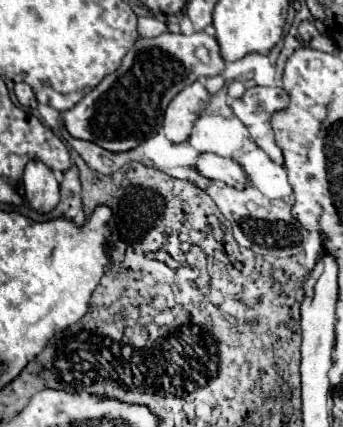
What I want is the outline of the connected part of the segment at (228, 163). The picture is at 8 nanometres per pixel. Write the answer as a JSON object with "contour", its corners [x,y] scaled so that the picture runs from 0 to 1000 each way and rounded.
{"contour":[[[589,361],[577,370],[571,398],[612,422],[647,422],[665,436],[682,436],[694,445],[723,436],[723,412],[711,393],[700,393],[700,384],[688,384],[676,370],[647,370],[630,361]]]}

